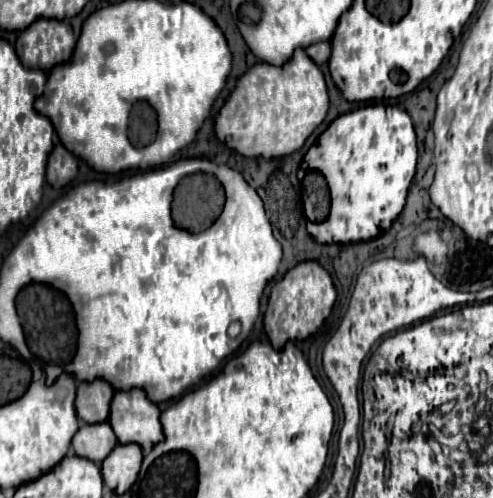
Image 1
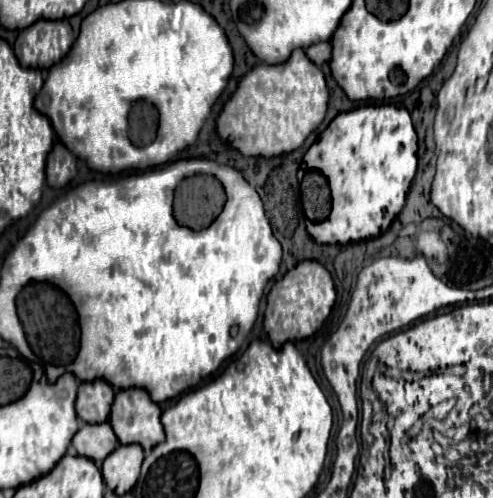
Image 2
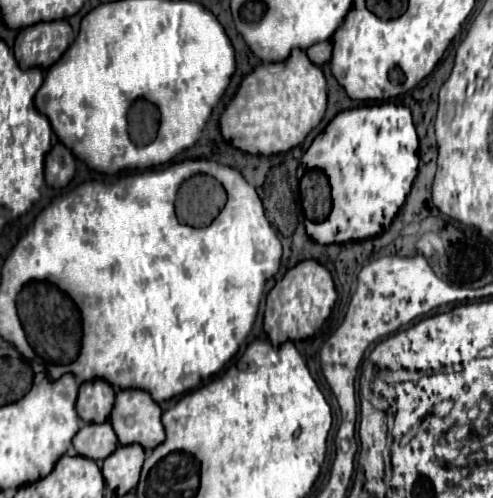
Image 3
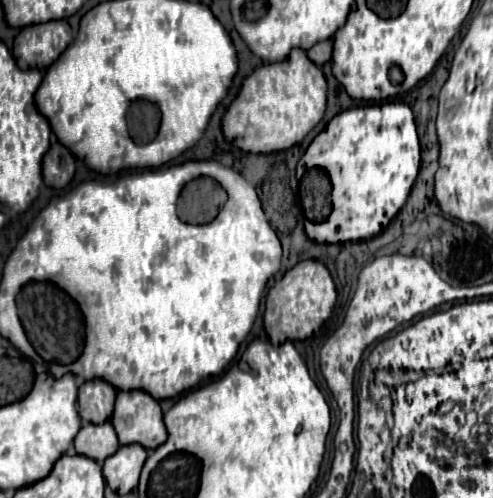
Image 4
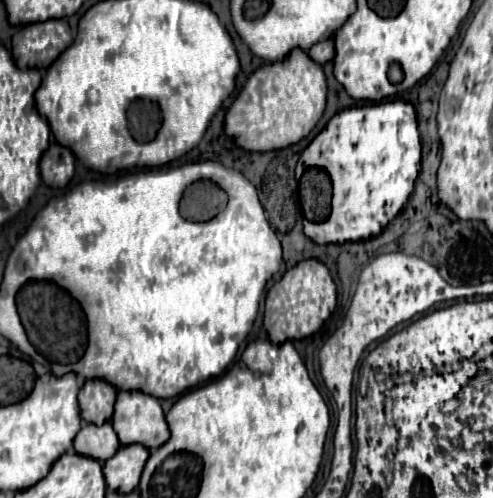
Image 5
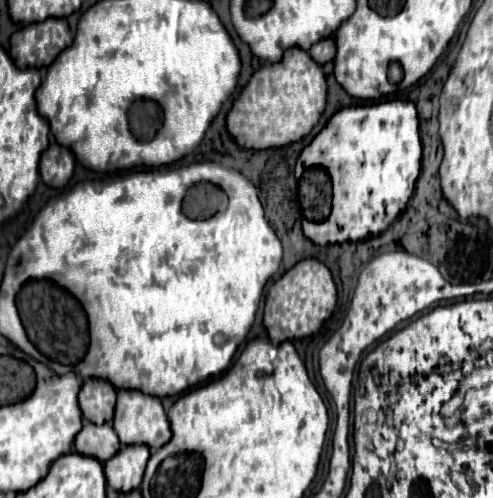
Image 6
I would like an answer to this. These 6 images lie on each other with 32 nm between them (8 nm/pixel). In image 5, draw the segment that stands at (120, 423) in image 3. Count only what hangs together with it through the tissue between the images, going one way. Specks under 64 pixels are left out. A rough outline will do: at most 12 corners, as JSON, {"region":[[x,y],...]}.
{"region":[[118,392],[112,426],[124,446],[170,438],[158,398]]}

